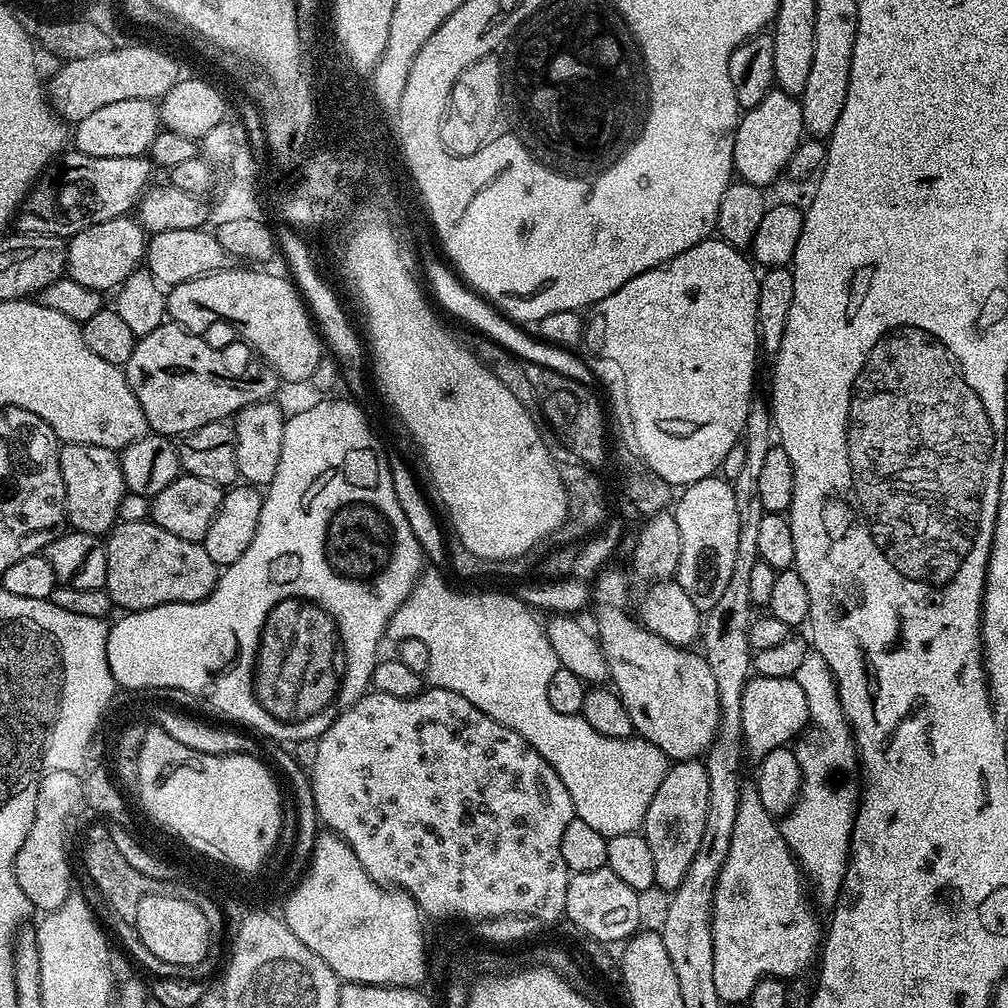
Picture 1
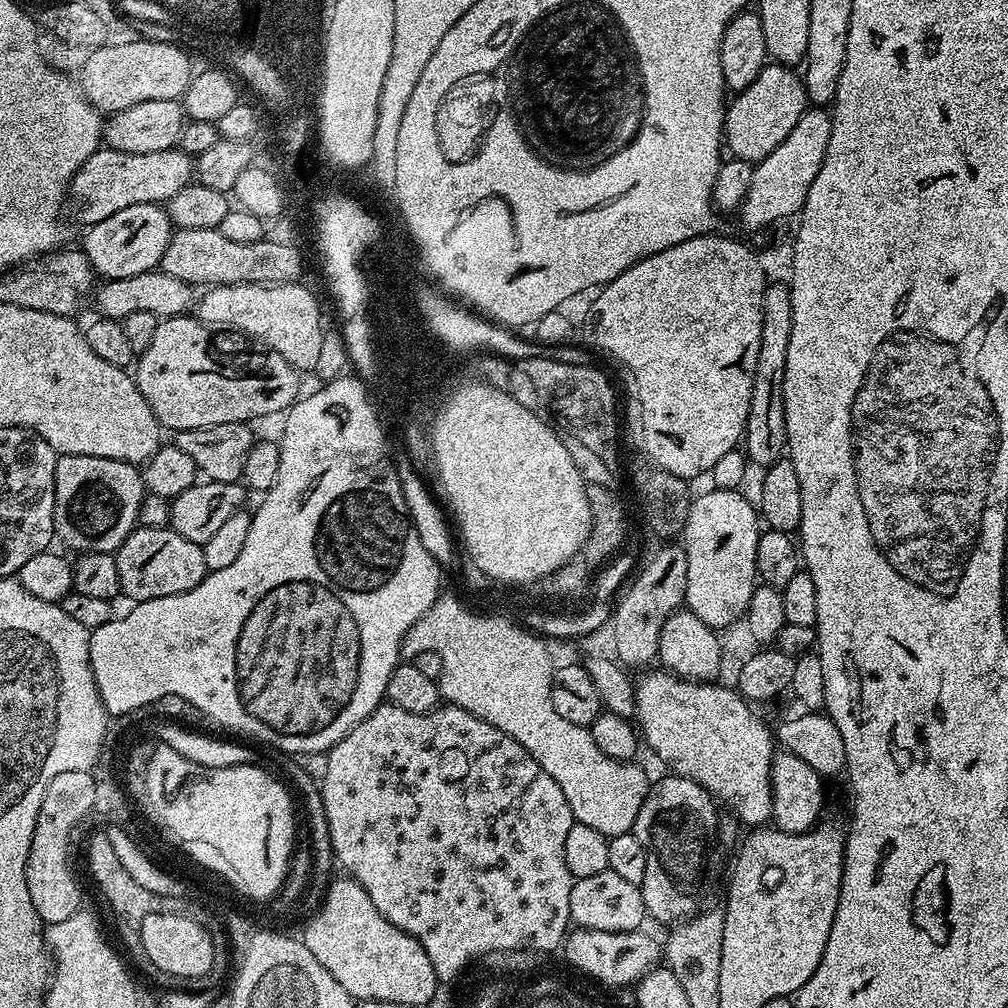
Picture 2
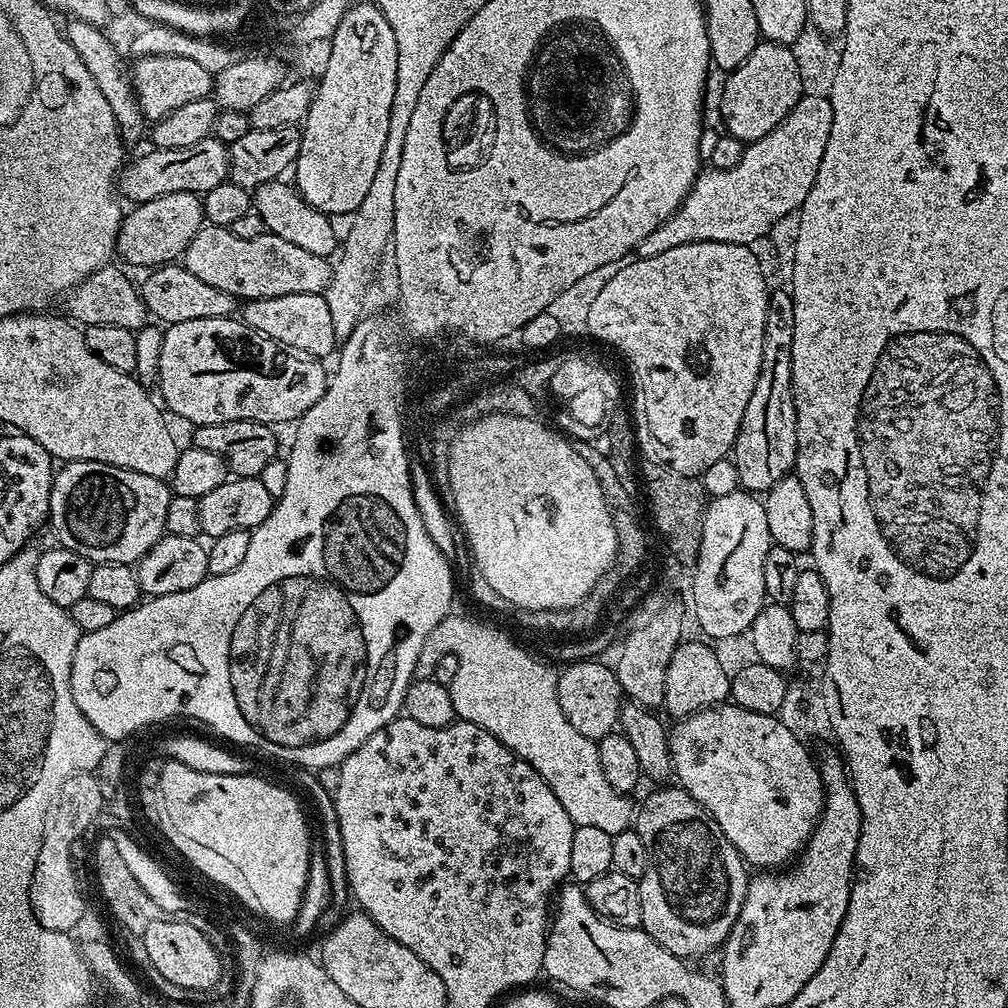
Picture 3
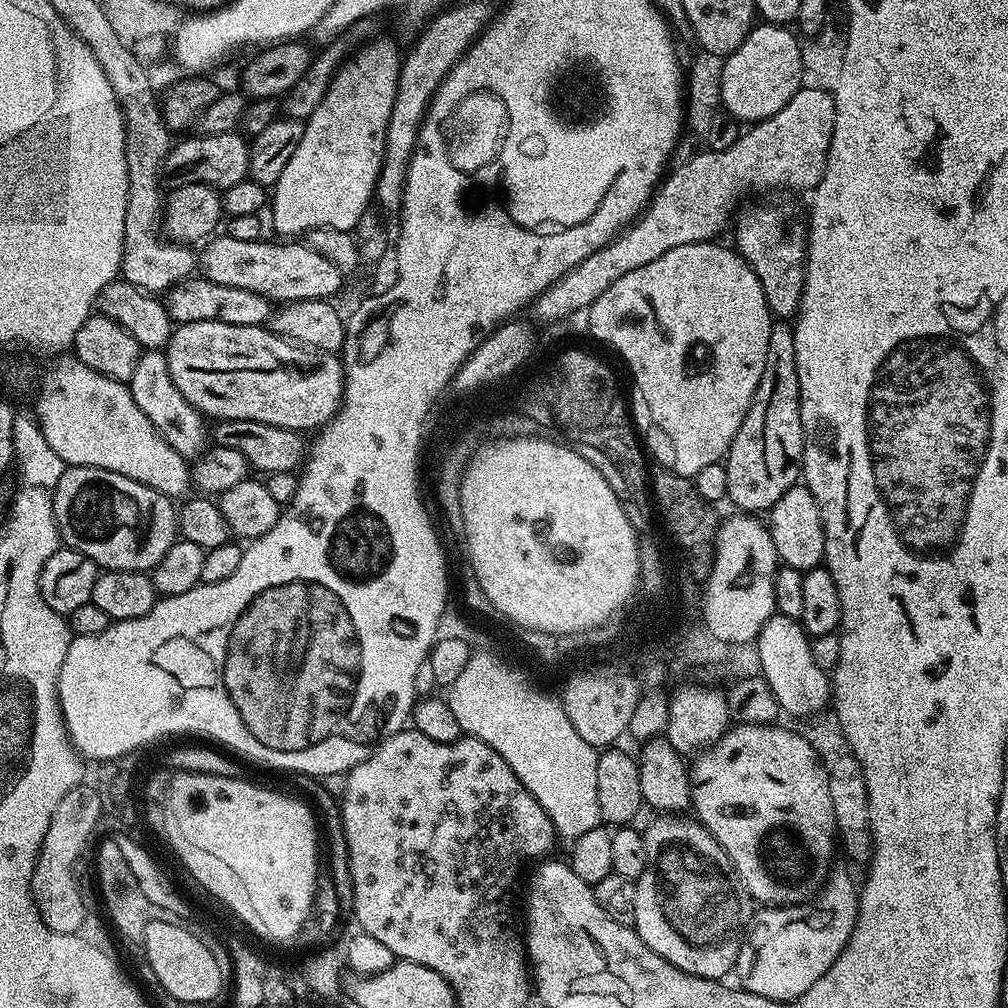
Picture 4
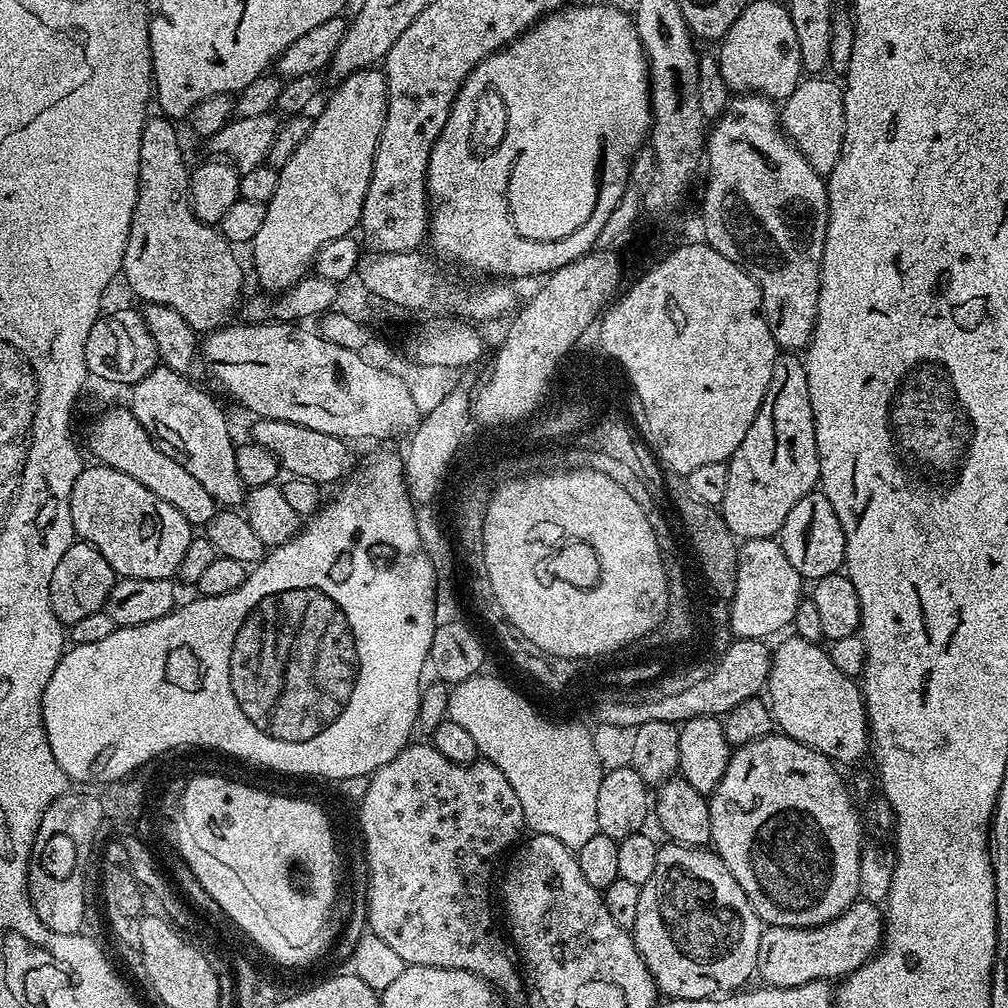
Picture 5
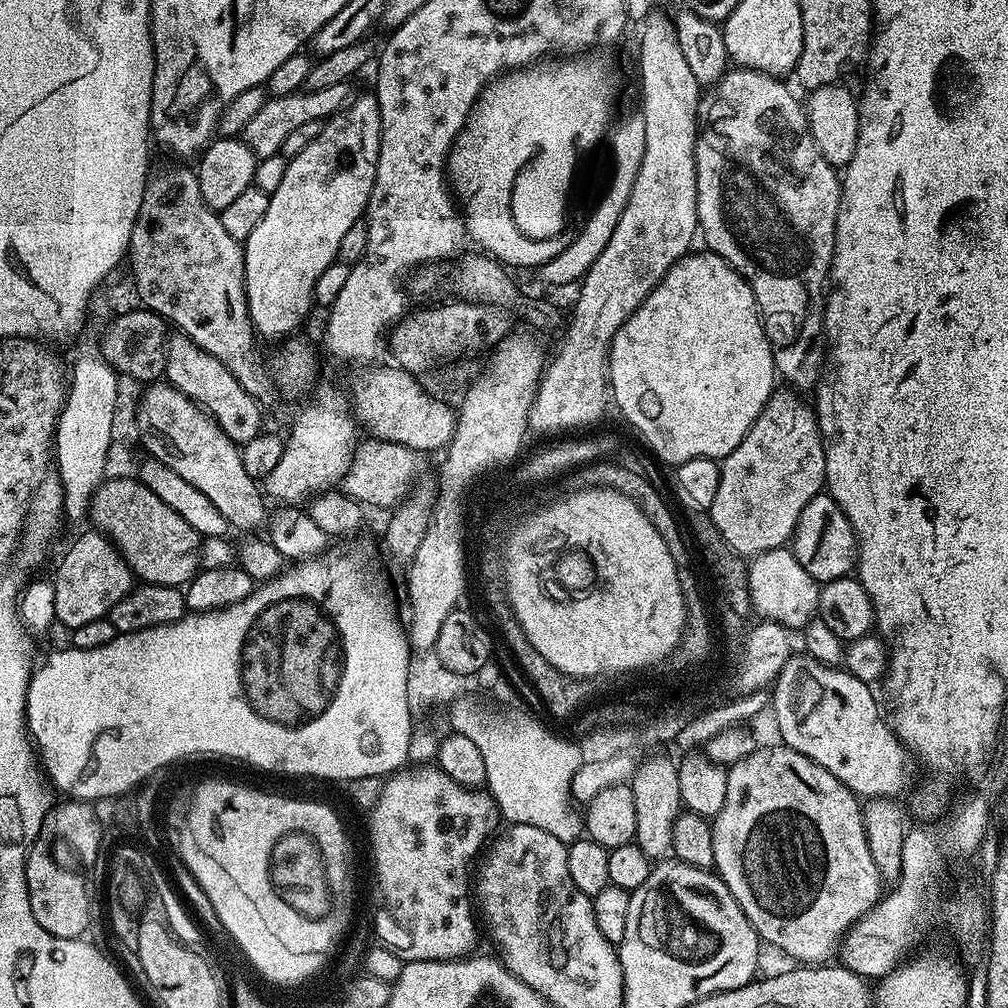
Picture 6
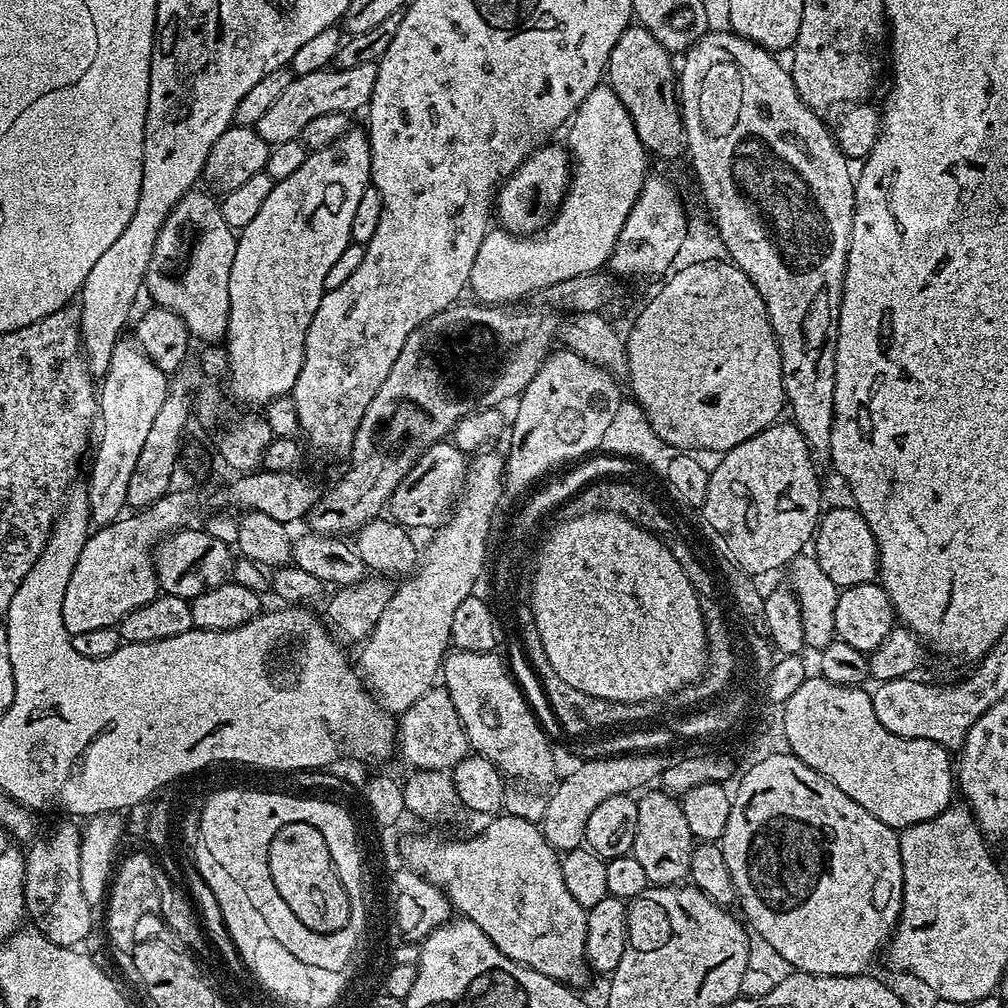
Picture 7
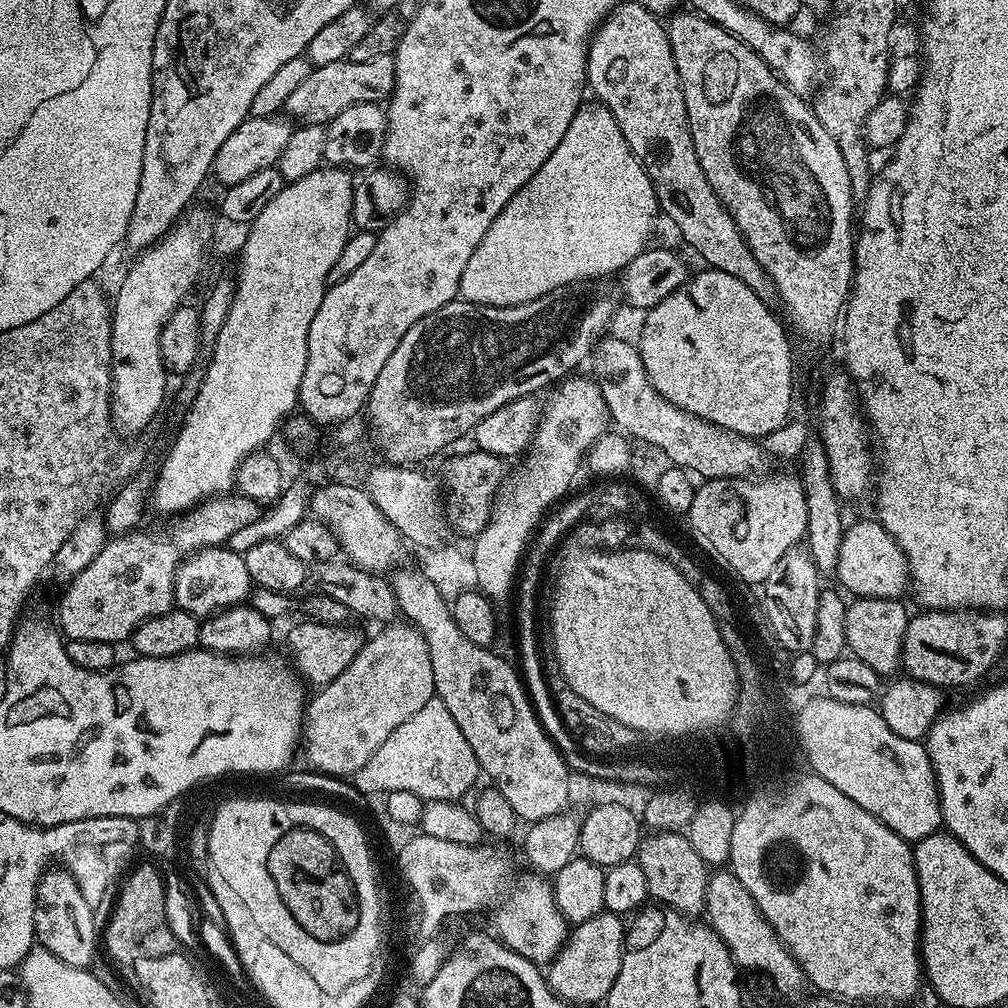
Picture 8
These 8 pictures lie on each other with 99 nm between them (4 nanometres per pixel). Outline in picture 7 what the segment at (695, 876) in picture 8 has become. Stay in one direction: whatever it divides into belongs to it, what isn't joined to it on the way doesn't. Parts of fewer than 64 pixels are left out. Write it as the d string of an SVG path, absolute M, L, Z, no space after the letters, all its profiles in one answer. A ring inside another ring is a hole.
M652 790L645 791L636 800L638 830L634 830L630 855L638 858L642 870L646 870L649 885L676 886L688 880L694 837L690 825L686 823L683 803L675 795L663 790L650 791Z

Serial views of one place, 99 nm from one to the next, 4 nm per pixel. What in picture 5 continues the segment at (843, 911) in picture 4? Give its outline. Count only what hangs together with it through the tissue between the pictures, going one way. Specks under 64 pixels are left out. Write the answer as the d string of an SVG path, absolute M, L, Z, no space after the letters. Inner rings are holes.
M858 898L842 914L838 914L833 920L824 924L815 924L812 928L791 928L790 926L768 926L760 933L758 942L758 954L756 966L758 976L761 976L765 985L774 988L789 988L790 986L802 986L811 980L823 980L825 982L839 981L849 976L854 970L858 970L866 961L876 955L882 939L882 912L877 905L870 901Z

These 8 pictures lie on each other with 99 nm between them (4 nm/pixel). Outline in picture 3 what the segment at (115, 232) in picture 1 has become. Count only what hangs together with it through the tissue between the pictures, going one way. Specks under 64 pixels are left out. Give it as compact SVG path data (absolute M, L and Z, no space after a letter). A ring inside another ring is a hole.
M195 192L162 194L158 198L150 198L150 202L136 204L133 209L133 212L123 213L116 235L115 255L121 256L125 265L133 264L143 270L179 261L186 246L190 246L190 238L194 238L194 234L198 234L198 230L206 223L204 205Z

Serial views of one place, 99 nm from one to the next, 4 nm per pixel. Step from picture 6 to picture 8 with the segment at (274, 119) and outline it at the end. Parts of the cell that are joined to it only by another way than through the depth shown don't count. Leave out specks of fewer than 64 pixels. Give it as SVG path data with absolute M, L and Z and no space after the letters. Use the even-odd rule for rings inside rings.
M392 56L370 58L370 62L354 62L349 59L330 62L330 66L313 67L306 82L302 82L302 86L298 86L298 90L286 98L283 111L289 112L287 115L300 124L327 126L335 116L342 114L342 110L346 110L346 106L375 104L391 97L395 80L396 61Z

